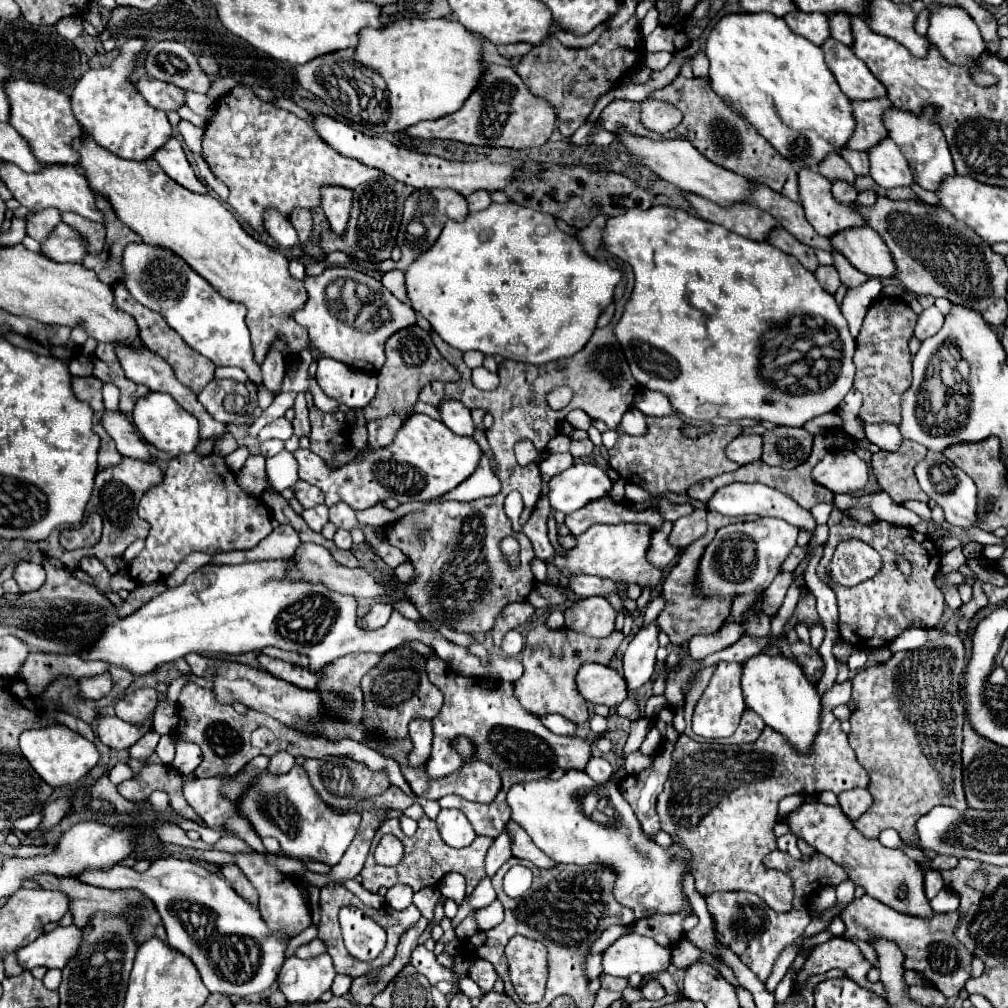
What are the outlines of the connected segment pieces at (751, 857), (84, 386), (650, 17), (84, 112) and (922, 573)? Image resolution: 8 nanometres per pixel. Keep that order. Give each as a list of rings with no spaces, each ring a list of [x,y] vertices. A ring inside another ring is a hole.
[[[847,680],[843,683],[835,683],[834,686],[832,686],[832,688],[824,694],[824,706],[826,706],[826,710],[822,710],[822,730],[818,732],[818,738],[816,738],[816,742],[814,742],[814,754],[810,754],[810,756],[800,756],[800,754],[794,754],[794,750],[790,750],[790,746],[786,746],[786,740],[784,740],[778,732],[770,730],[768,726],[764,728],[762,736],[760,736],[756,742],[752,742],[752,744],[740,744],[740,746],[718,744],[718,742],[704,742],[704,744],[700,744],[700,742],[694,742],[692,738],[688,738],[686,734],[682,734],[682,736],[678,738],[678,744],[676,744],[674,754],[672,754],[672,768],[670,768],[670,776],[668,776],[668,780],[666,780],[666,786],[664,786],[662,796],[658,796],[658,816],[660,816],[662,830],[664,830],[664,832],[668,832],[668,834],[672,836],[672,840],[674,840],[674,842],[678,842],[678,844],[686,846],[686,848],[694,854],[694,862],[698,862],[696,890],[698,890],[702,896],[708,896],[708,894],[712,894],[712,892],[746,890],[746,892],[754,892],[754,894],[758,894],[760,898],[764,898],[764,902],[766,902],[772,910],[776,910],[776,912],[790,912],[790,910],[792,910],[792,898],[794,898],[792,878],[790,878],[786,872],[774,869],[764,869],[762,858],[764,858],[766,854],[770,854],[770,852],[774,852],[774,850],[776,850],[776,836],[774,836],[774,832],[772,832],[772,830],[774,830],[776,820],[778,820],[778,802],[780,802],[784,796],[788,796],[788,794],[820,794],[820,792],[824,792],[824,790],[830,790],[830,792],[834,792],[834,794],[840,794],[840,792],[844,792],[844,790],[852,790],[852,788],[868,788],[868,784],[870,784],[868,772],[866,772],[866,770],[858,764],[856,754],[854,754],[854,750],[850,748],[848,738],[846,738],[846,734],[844,734],[844,732],[842,732],[842,728],[840,728],[840,720],[832,714],[832,708],[834,708],[834,706],[846,704],[850,701],[851,692],[852,683],[850,680]]]
[[[94,376],[86,378],[72,378],[72,390],[78,400],[88,402],[94,412],[94,420],[100,422],[104,414],[104,404],[102,404],[102,382]]]
[[[654,6],[645,16],[643,24],[641,23],[640,25],[642,37],[646,37],[656,28],[656,26],[658,26],[659,24],[658,18],[659,12],[657,8]]]
[[[136,36],[122,44],[120,54],[100,70],[88,70],[72,92],[72,108],[78,122],[94,138],[94,142],[126,160],[148,160],[172,138],[172,126],[166,112],[152,108],[136,90],[130,76],[136,62],[146,52],[146,38]]]
[[[836,508],[830,514],[828,528],[830,528],[830,536],[824,546],[824,556],[816,568],[816,574],[820,580],[826,582],[824,570],[826,570],[826,564],[830,562],[836,546],[850,538],[870,544],[884,560],[882,570],[876,574],[876,578],[870,578],[870,582],[862,582],[858,588],[834,590],[838,596],[838,610],[840,610],[838,626],[840,626],[840,636],[844,642],[852,644],[854,648],[870,648],[872,650],[872,648],[880,648],[880,646],[892,642],[904,630],[912,628],[916,624],[916,620],[920,620],[922,628],[926,628],[926,630],[936,628],[936,624],[942,618],[944,596],[934,582],[934,576],[940,570],[940,550],[928,536],[916,532],[914,528],[894,526],[890,522],[858,524],[858,522],[850,520],[846,514],[838,512]],[[898,554],[902,554],[910,562],[910,566],[912,566],[910,576],[904,576],[898,570],[898,566],[894,562]]]

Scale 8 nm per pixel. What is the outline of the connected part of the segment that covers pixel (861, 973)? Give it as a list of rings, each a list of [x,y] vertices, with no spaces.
[[[832,938],[830,942],[816,946],[810,952],[804,968],[800,970],[800,974],[798,974],[796,982],[794,982],[794,988],[802,986],[806,982],[806,978],[810,978],[814,974],[828,972],[830,968],[846,970],[848,978],[852,978],[858,986],[870,988],[876,994],[882,992],[882,986],[878,986],[878,982],[870,984],[866,980],[866,974],[872,968],[872,964],[862,956],[862,952],[860,952],[860,948],[856,944],[852,944],[852,942],[844,940],[844,938]]]

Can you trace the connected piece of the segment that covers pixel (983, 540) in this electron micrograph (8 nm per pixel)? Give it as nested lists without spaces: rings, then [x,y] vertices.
[[[964,528],[969,533],[971,540],[983,546],[1004,545],[1004,538],[997,537],[993,533],[986,532],[980,528]]]

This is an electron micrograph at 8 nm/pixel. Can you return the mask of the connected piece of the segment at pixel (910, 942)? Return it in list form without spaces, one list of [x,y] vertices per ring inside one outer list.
[[[862,896],[862,898],[856,898],[852,904],[848,904],[840,918],[846,924],[848,938],[852,938],[852,936],[860,938],[860,940],[890,938],[890,940],[898,942],[900,950],[906,954],[906,970],[920,972],[946,998],[958,996],[958,992],[964,988],[966,980],[972,978],[970,964],[972,964],[974,956],[954,936],[954,928],[956,928],[956,922],[960,918],[960,910],[946,912],[946,914],[934,912],[934,916],[928,920],[928,918],[900,914],[876,898]]]

